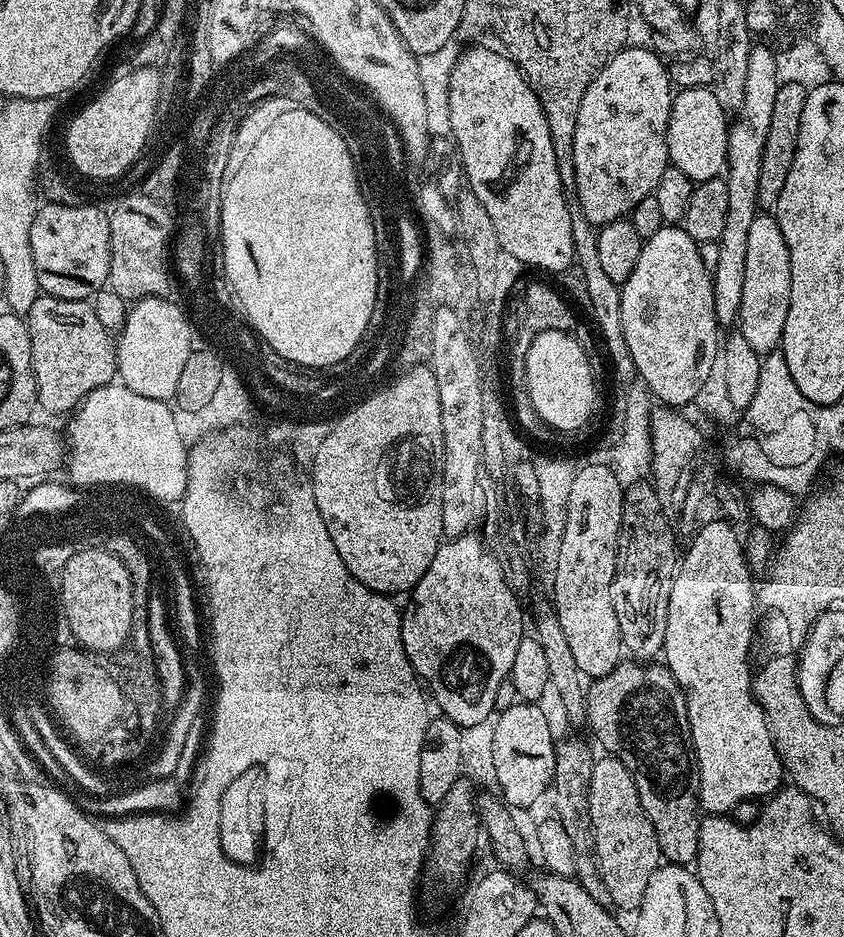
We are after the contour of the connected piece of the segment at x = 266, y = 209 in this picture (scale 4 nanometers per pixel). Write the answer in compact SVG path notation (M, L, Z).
M288 112L288 116L280 116L280 120L276 120L276 124L272 124L272 128L264 132L264 136L260 136L260 144L252 148L252 156L248 156L248 160L244 160L240 168L236 168L236 176L232 176L232 184L228 184L228 196L221 196L221 246L228 284L237 298L243 315L257 336L264 332L264 340L282 358L303 369L325 370L342 362L358 346L374 313L378 294L378 258L375 250L374 226L346 142L334 127L328 126L317 114Z

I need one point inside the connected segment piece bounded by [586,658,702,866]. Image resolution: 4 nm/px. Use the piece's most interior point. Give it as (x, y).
(638, 711)

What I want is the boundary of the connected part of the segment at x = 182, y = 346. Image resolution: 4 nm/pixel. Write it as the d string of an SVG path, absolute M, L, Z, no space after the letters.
M147 296L145 300L135 301L127 309L124 327L119 331L118 339L115 341L119 383L134 390L134 394L142 394L142 398L154 398L165 402L175 397L178 378L182 378L182 366L188 355L194 351L193 325L185 309L180 309L170 301L171 299L163 296Z

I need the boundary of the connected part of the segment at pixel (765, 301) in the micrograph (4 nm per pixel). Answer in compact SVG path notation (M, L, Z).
M758 214L746 242L745 281L736 326L753 350L767 354L778 345L784 332L790 304L790 258L785 238L775 215Z

